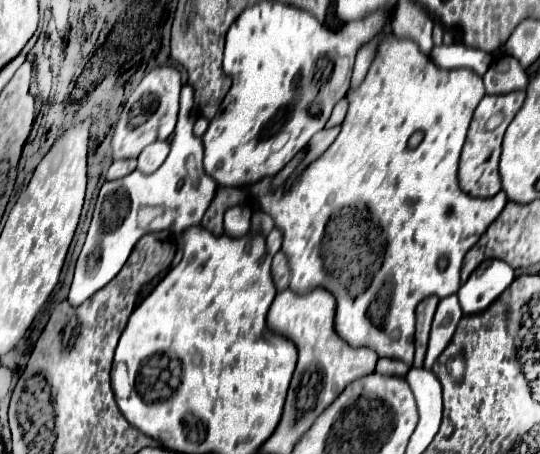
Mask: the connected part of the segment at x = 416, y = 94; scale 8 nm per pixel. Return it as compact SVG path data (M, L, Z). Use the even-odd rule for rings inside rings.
M388 33L380 39L362 85L346 93L346 99L354 101L354 105L348 107L340 135L328 151L298 177L290 191L278 189L270 193L270 181L248 189L260 209L274 217L276 227L284 233L282 251L290 263L290 289L296 293L308 293L316 287L328 289L338 303L336 333L352 347L370 347L380 357L400 359L412 365L414 313L418 303L430 295L444 299L460 289L464 255L508 203L504 191L490 199L476 199L458 187L460 151L472 113L484 95L482 77L474 71L438 69L414 41ZM416 131L422 131L424 139L420 147L408 149L408 137ZM440 257L448 257L446 271L438 269Z

